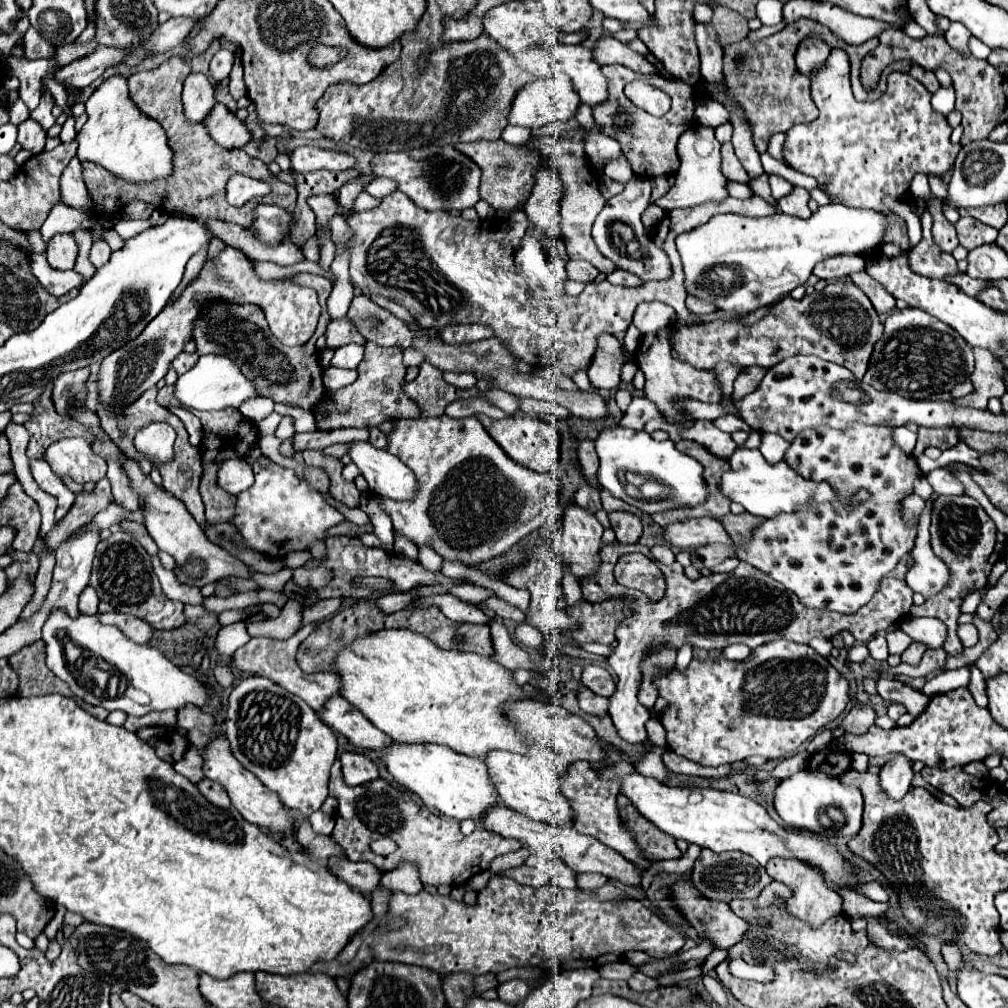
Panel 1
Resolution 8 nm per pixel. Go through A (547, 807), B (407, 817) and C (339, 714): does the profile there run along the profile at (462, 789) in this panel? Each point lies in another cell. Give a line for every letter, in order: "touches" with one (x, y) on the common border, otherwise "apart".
A: touches (491, 779)
B: touches (449, 817)
C: touches (385, 748)

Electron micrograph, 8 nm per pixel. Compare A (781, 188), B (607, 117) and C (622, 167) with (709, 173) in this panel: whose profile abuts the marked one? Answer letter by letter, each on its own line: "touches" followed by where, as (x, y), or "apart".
A: apart
B: touches (677, 147)
C: apart

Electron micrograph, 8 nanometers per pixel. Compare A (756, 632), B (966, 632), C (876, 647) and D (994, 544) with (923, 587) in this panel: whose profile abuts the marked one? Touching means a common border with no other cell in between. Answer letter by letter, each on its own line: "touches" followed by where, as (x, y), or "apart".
A: touches (908, 585)
B: apart
C: apart
D: touches (936, 554)

